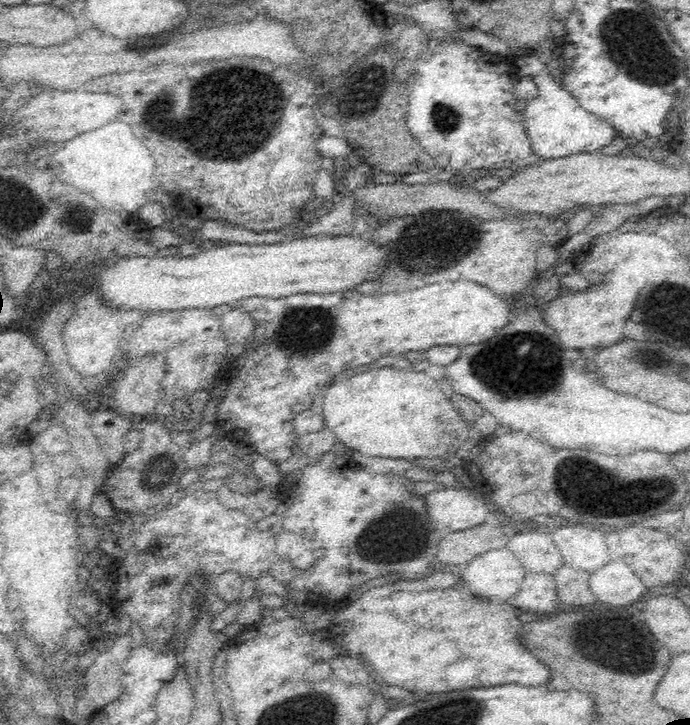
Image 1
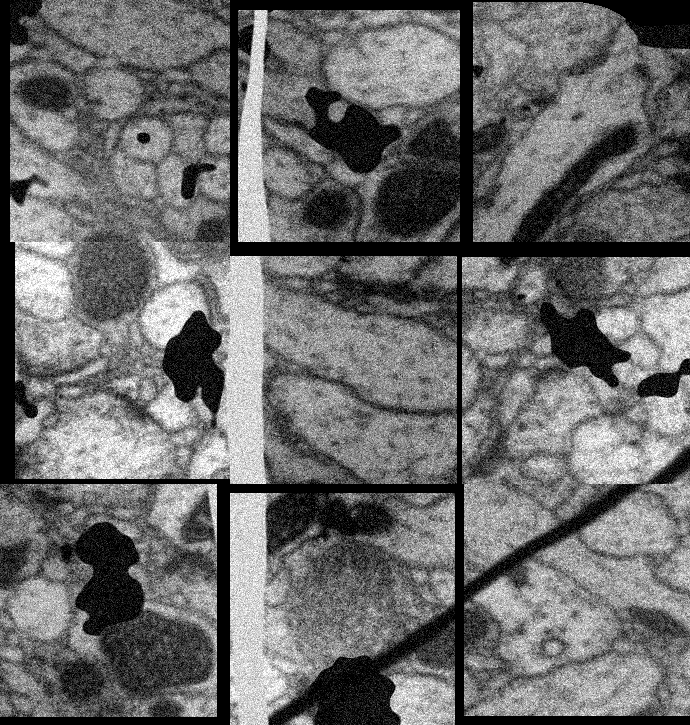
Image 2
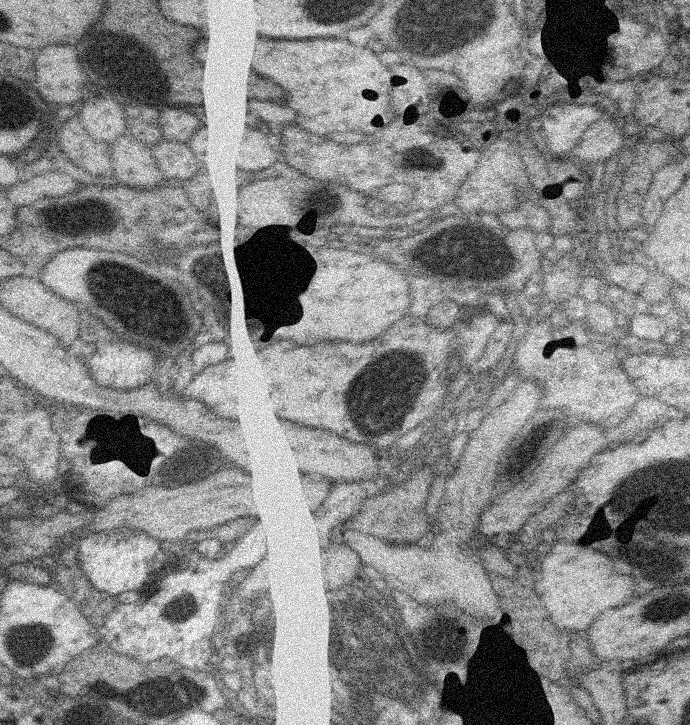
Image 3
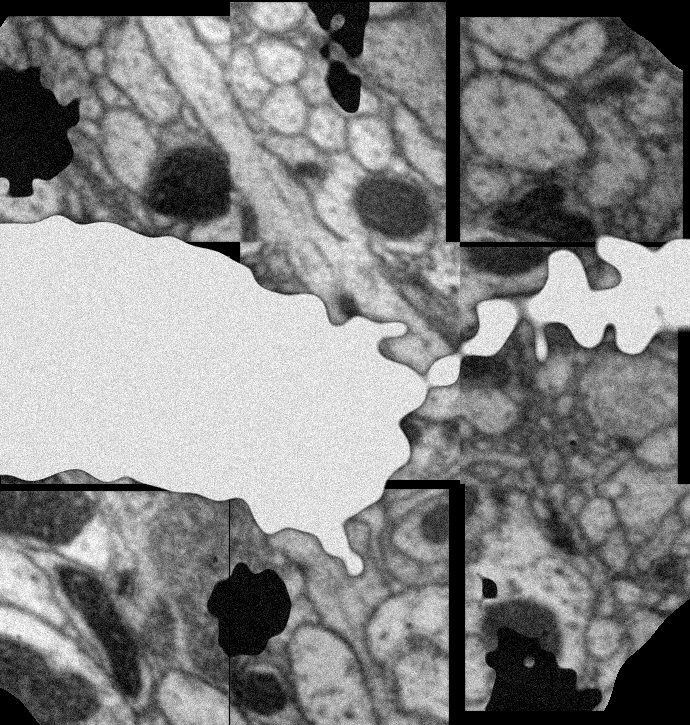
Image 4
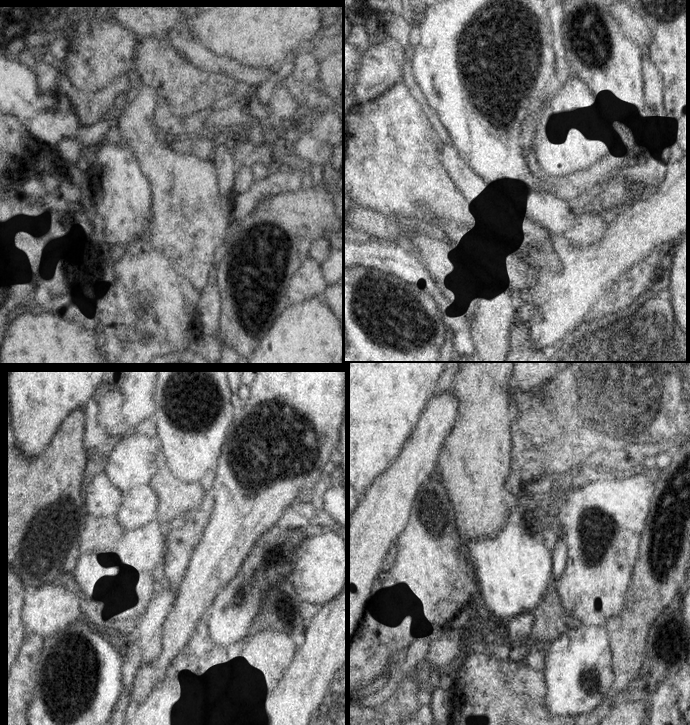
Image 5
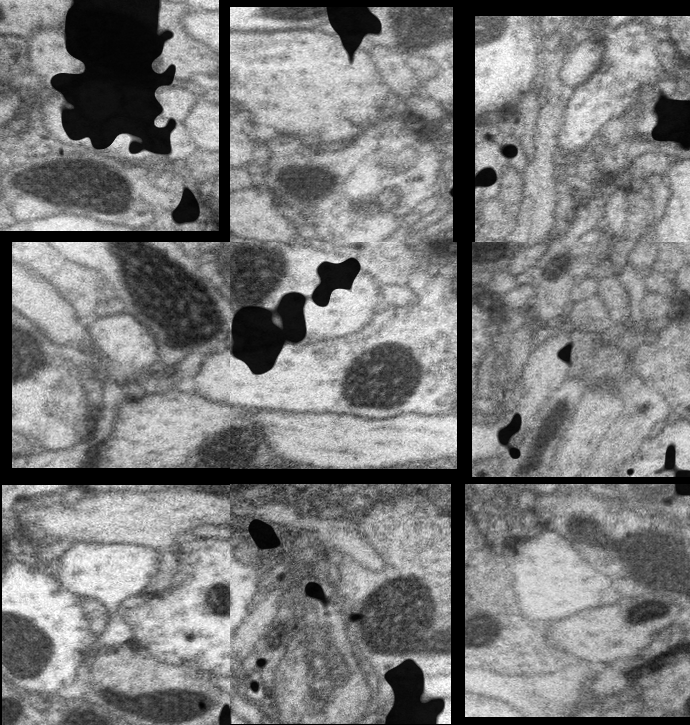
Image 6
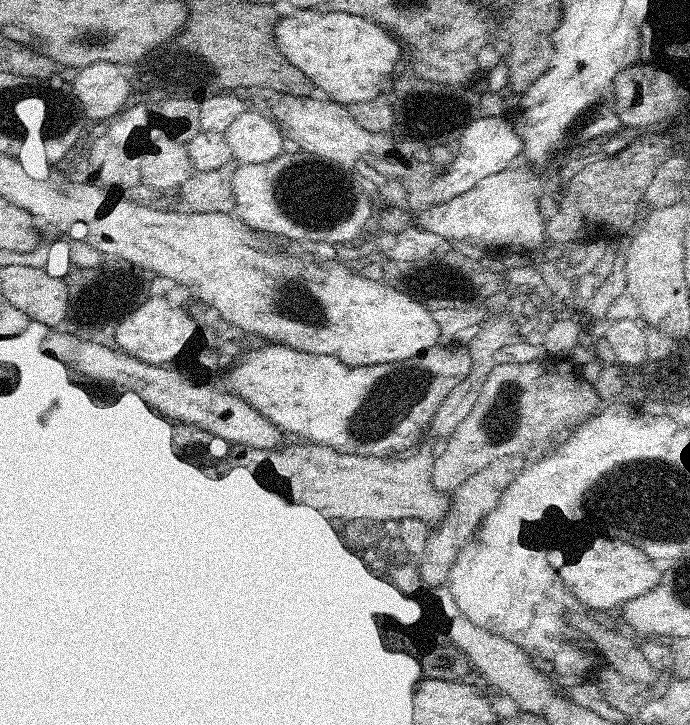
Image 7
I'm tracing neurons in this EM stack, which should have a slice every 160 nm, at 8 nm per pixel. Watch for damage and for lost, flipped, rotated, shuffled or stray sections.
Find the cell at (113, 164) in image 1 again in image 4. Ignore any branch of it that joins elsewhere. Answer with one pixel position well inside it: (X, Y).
(426, 682)

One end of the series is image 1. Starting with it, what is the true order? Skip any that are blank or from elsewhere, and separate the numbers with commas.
1, 6, 3, 5, 7, 4, 2

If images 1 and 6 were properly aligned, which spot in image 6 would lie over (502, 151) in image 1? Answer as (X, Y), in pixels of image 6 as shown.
(162, 556)

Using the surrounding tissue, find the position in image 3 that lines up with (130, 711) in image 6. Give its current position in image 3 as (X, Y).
(118, 711)

